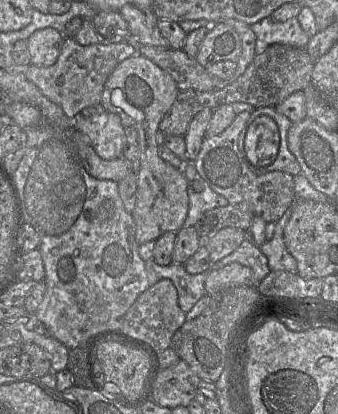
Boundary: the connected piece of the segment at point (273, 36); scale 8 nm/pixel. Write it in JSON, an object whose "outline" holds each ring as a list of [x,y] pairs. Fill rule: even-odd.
{"outline":[[[270,16],[250,26],[256,35],[255,54],[263,53],[273,44],[285,44],[305,49],[310,37],[302,30],[297,17],[276,22]]]}

